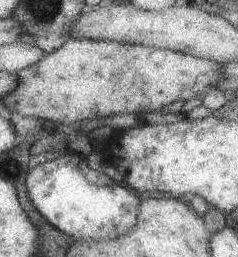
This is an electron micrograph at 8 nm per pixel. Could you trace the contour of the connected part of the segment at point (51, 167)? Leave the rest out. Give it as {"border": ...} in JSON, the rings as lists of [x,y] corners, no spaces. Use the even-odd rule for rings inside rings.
{"border":[[[66,150],[59,157],[31,168],[23,179],[28,199],[40,215],[61,233],[75,239],[107,241],[117,235],[125,235],[136,222],[141,201],[138,193],[89,168],[85,158],[75,152]]]}

